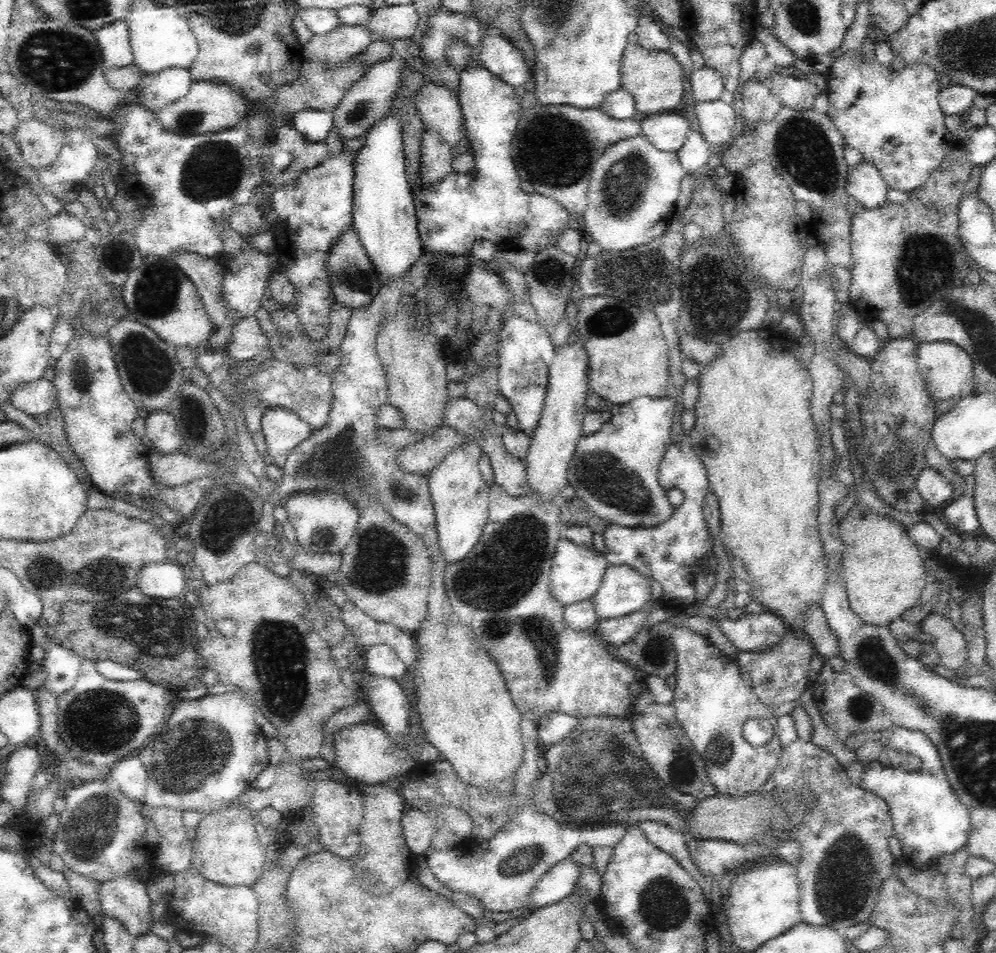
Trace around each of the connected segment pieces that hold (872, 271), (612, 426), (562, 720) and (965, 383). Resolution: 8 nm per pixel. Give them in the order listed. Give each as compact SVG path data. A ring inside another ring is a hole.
M959 144L951 148L940 166L932 172L928 180L910 191L908 200L902 203L882 203L878 208L861 208L851 220L851 305L858 299L876 310L878 320L888 327L888 340L911 337L913 320L934 301L946 296L950 290L962 284L968 276L968 254L962 246L959 233L958 209L962 190L975 167L968 162L966 149Z
M639 396L624 405L608 404L612 419L609 422L604 422L600 430L595 433L583 434L577 442L572 460L568 463L566 480L574 487L574 497L584 501L588 505L588 509L609 524L647 529L662 524L675 509L668 501L667 489L659 483L659 466L671 444L670 426L672 426L672 419L677 412L677 402L675 398L668 396L665 398Z
M549 712L539 720L539 742L546 747L562 742L580 721L581 718L563 712Z
M947 341L922 342L918 346L917 357L918 368L923 372L923 376L927 377L932 399L939 402L972 394L974 363L968 352L959 345Z

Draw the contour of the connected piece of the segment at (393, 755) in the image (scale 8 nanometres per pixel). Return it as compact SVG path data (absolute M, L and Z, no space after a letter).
M369 722L340 728L331 736L335 749L334 765L343 771L346 777L359 783L388 783L396 776L408 772L416 763L416 760L403 747L398 747L393 743L384 729Z

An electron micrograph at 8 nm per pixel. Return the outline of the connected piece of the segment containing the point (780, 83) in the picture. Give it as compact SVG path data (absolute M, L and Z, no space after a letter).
M776 74L776 80L771 80L771 84L774 88L773 93L777 94L781 104L802 112L812 110L812 102L819 93L816 84L810 84L805 79L794 80L790 76L780 74Z

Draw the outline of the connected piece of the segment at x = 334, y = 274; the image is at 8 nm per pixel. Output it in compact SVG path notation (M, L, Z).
M349 228L343 232L338 243L334 243L328 251L328 275L330 275L330 285L336 302L344 304L351 310L366 308L368 304L377 296L383 286L375 266L372 265L368 253L364 250L356 231Z

